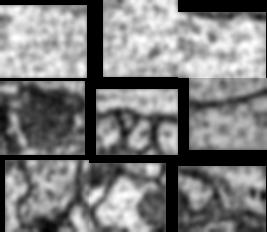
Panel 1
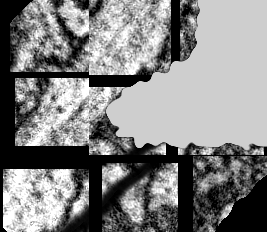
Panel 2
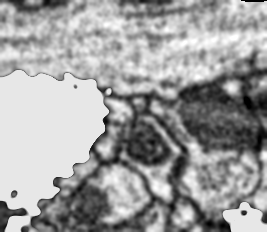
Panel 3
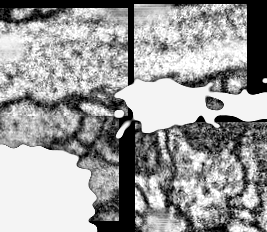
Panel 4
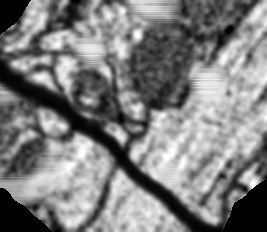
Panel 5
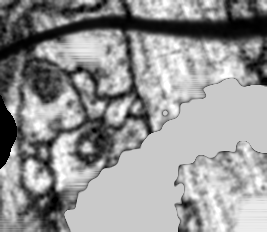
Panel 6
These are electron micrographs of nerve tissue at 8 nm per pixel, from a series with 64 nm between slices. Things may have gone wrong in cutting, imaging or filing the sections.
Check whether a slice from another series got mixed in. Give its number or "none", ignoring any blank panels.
none

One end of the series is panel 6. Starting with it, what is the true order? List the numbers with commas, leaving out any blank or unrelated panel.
6, 1, 5, 3, 4, 2

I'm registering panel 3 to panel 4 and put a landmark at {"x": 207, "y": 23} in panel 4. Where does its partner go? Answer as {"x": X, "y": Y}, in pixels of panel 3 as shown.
{"x": 230, "y": 18}

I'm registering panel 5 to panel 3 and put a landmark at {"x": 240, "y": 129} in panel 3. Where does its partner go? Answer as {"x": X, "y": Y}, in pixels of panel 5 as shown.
{"x": 160, "y": 50}

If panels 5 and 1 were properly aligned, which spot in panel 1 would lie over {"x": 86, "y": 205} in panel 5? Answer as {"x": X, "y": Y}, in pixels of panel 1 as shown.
{"x": 266, "y": 103}

